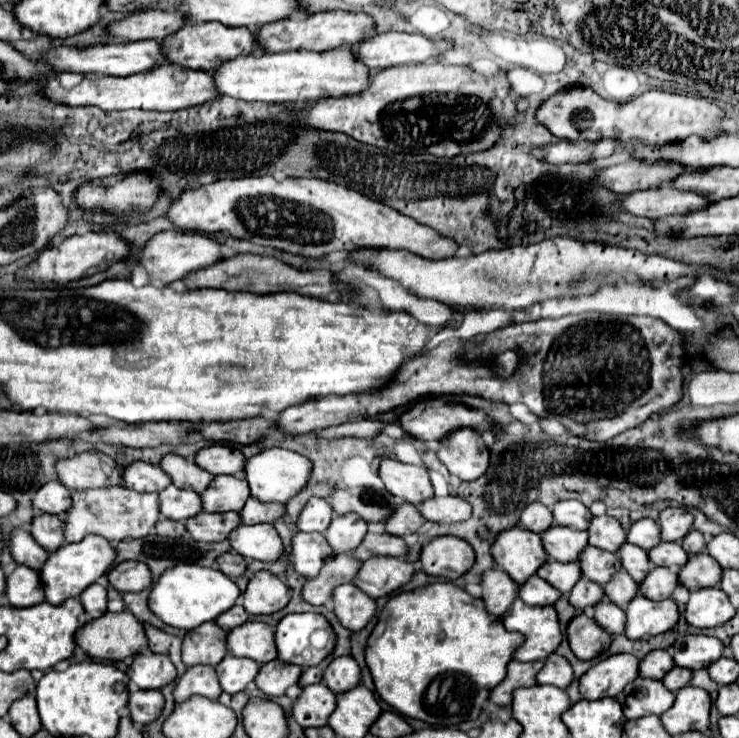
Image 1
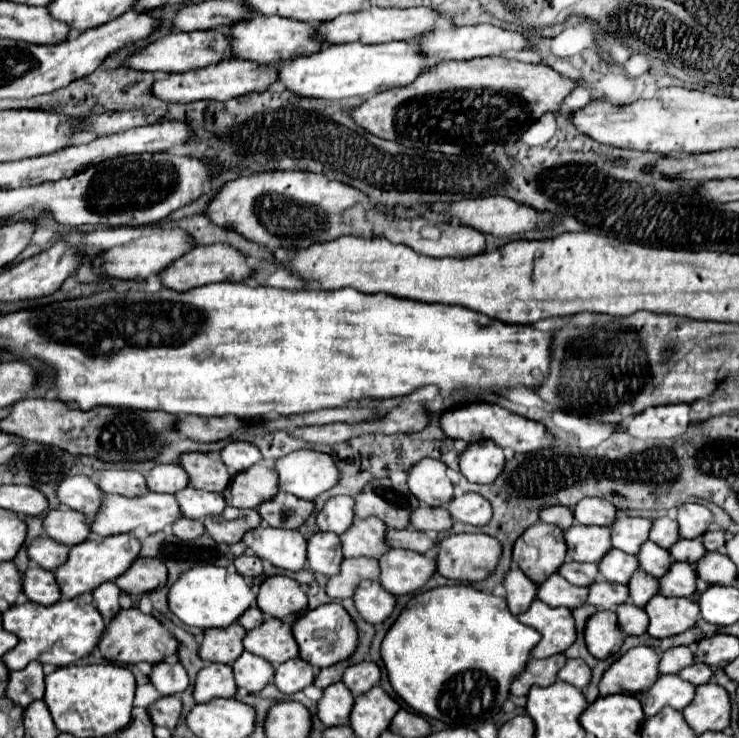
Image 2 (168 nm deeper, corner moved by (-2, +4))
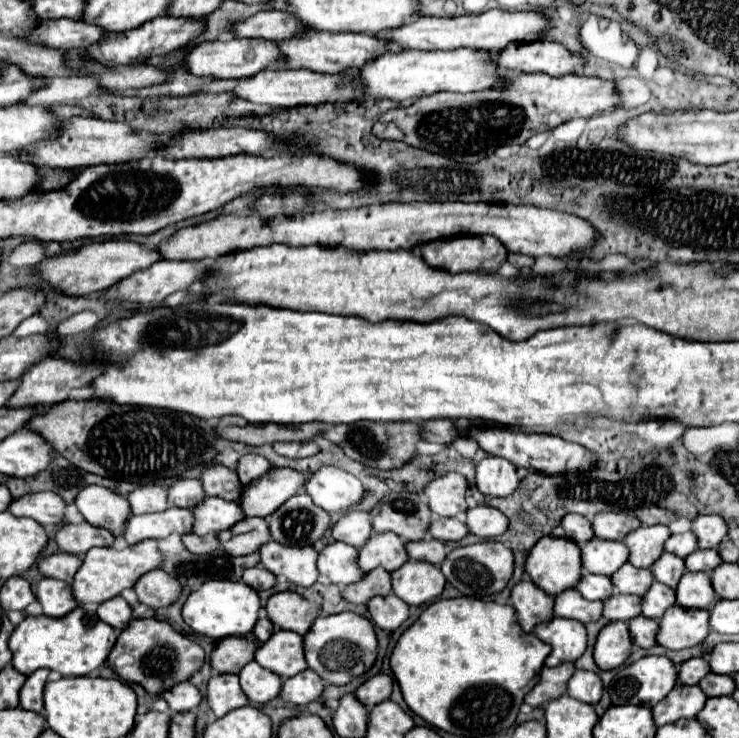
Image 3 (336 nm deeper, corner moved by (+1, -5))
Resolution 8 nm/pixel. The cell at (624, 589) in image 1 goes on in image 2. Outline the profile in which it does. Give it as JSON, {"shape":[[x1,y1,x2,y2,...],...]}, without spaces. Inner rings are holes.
{"shape":[[638,569,628,583,628,603,644,607,648,599,654,597,656,593,658,593,658,579,648,577,648,573]]}

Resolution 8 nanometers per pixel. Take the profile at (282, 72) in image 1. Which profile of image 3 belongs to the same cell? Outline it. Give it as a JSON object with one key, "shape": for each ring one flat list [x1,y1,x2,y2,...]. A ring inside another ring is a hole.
{"shape":[[457,48,447,52,421,52,421,50,399,50,385,54,385,58,377,58,377,62,369,62,359,70,361,78,369,82,369,96,389,98,403,102,407,98,431,96,435,92,451,90,451,92,473,92,473,90,503,90,505,72,493,64,491,54,487,50,473,48]]}

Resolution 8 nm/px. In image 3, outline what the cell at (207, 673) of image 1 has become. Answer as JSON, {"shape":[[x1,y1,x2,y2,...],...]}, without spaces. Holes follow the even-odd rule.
{"shape":[[217,674,207,684,207,700,217,718,223,718,227,712,239,706,247,706,249,698,239,686,237,674]]}

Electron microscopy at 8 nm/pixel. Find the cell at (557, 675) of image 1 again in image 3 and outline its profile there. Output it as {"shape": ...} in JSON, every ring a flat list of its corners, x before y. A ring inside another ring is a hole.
{"shape":[[577,670,573,674,573,678,569,680,567,694,573,696,575,700,581,700,587,704,597,704,603,696,603,682,595,672]]}

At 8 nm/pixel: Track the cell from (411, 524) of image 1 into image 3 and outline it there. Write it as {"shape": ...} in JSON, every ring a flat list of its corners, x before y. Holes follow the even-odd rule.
{"shape":[[435,518,429,526,429,534,441,542,457,542,469,534,469,528,457,518]]}

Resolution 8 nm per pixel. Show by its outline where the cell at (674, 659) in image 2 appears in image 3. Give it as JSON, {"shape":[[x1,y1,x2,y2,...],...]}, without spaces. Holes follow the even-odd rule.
{"shape":[[691,658,679,666,679,682,681,684,699,684,711,672,711,666,705,658]]}

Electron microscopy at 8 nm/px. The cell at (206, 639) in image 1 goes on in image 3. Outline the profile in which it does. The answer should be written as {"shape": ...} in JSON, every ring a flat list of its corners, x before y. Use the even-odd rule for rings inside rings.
{"shape":[[245,634,241,638,223,638,213,654,211,654,211,668,217,672,231,672,239,674,239,670,255,660,255,650,261,642,253,634]]}

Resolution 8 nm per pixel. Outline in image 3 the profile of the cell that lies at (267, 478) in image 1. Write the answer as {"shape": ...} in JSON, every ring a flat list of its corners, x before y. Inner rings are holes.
{"shape":[[323,466,309,474,305,490,327,512,347,512,365,496,361,480,335,466]]}

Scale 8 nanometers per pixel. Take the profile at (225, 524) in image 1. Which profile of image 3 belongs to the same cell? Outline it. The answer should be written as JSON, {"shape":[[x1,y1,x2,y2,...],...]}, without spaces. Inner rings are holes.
{"shape":[[245,518,245,522,239,522,233,530,217,534,217,538,227,554,245,556,257,552,265,542,269,542,271,534,263,518]]}

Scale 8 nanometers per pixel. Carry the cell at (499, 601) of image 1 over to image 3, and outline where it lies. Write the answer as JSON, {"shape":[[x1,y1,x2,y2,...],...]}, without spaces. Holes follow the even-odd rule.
{"shape":[[525,578,521,584,511,590,511,604,517,610,517,620,525,632,533,632,533,628,541,622,549,622,553,614,555,598,545,594,539,586]]}

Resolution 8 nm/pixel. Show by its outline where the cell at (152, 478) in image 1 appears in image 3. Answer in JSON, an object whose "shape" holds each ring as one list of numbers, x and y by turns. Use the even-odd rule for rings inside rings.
{"shape":[[177,480,169,486,169,504,179,508,195,508,205,500,205,490,199,480]]}

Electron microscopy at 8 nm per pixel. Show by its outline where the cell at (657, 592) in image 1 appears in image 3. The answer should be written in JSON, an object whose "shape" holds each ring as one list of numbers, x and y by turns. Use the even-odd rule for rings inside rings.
{"shape":[[685,572,677,586,677,604,683,608,709,608,717,594,711,586,709,572]]}

